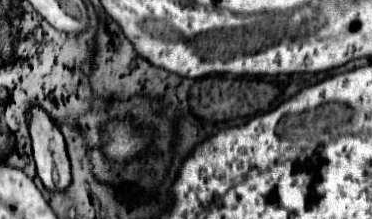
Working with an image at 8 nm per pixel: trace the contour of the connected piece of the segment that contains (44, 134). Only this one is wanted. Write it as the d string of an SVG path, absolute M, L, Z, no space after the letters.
M30 109L28 125L34 145L34 161L38 177L42 179L46 189L64 193L72 183L64 135L56 127L56 123L48 119L44 109Z

